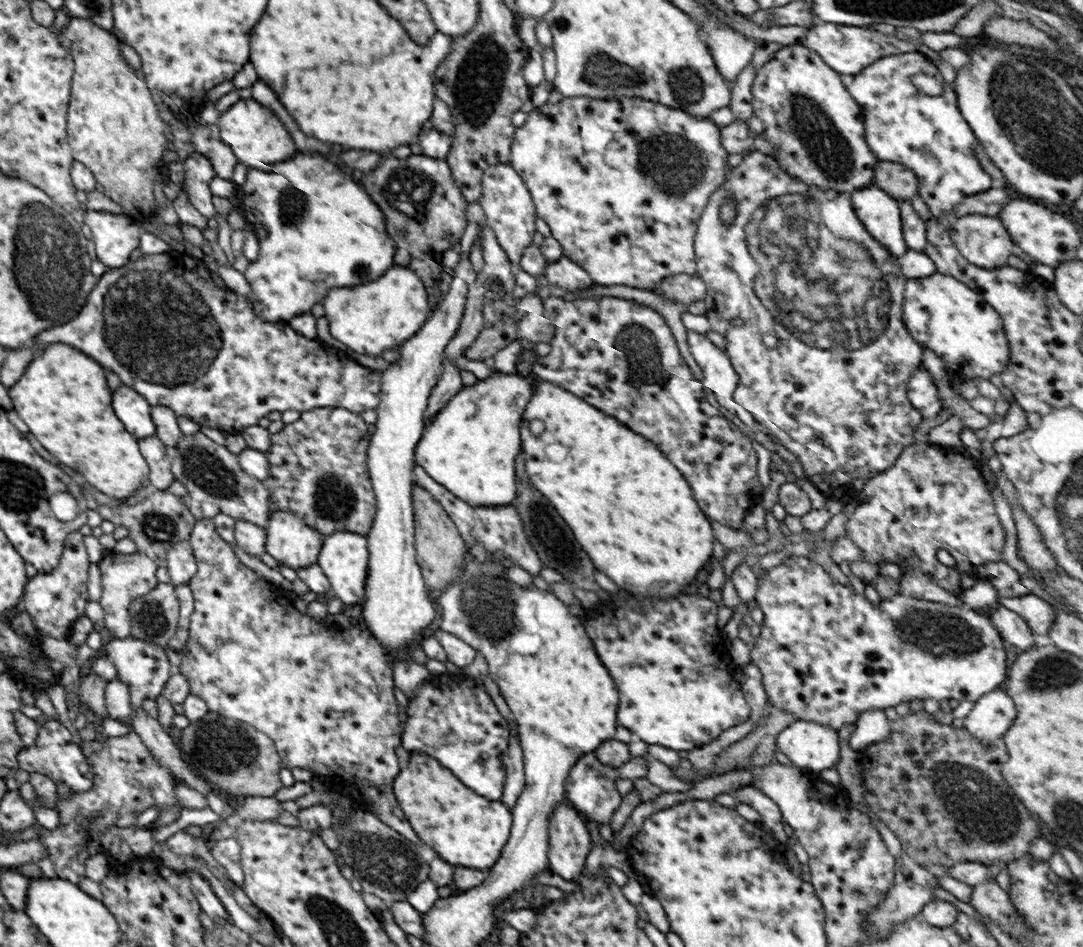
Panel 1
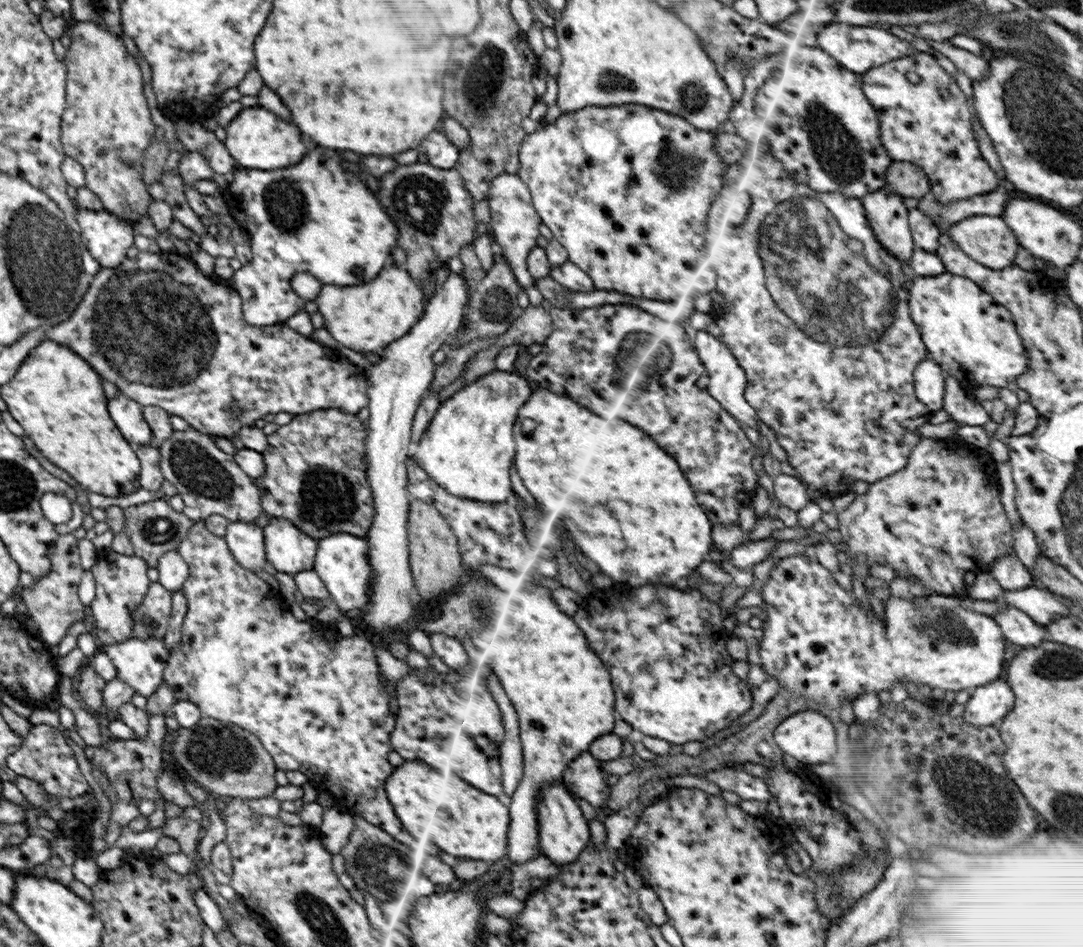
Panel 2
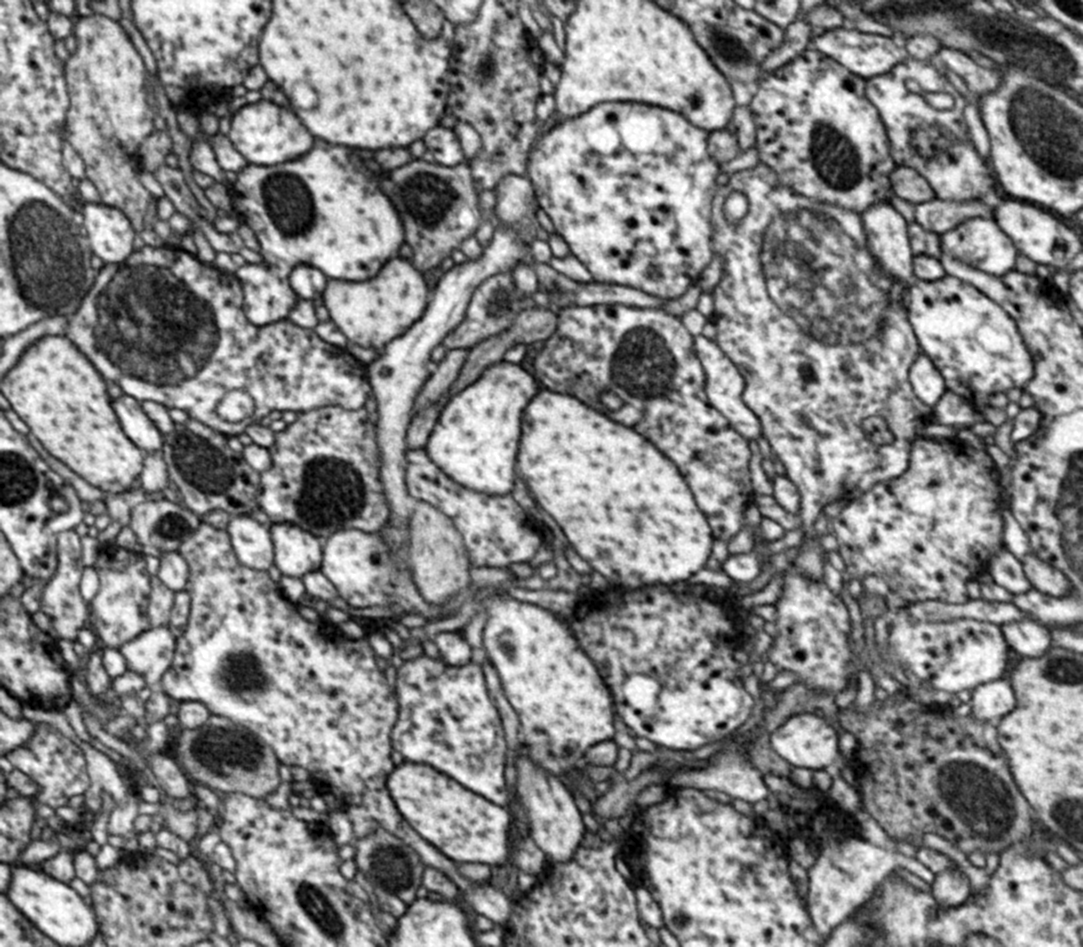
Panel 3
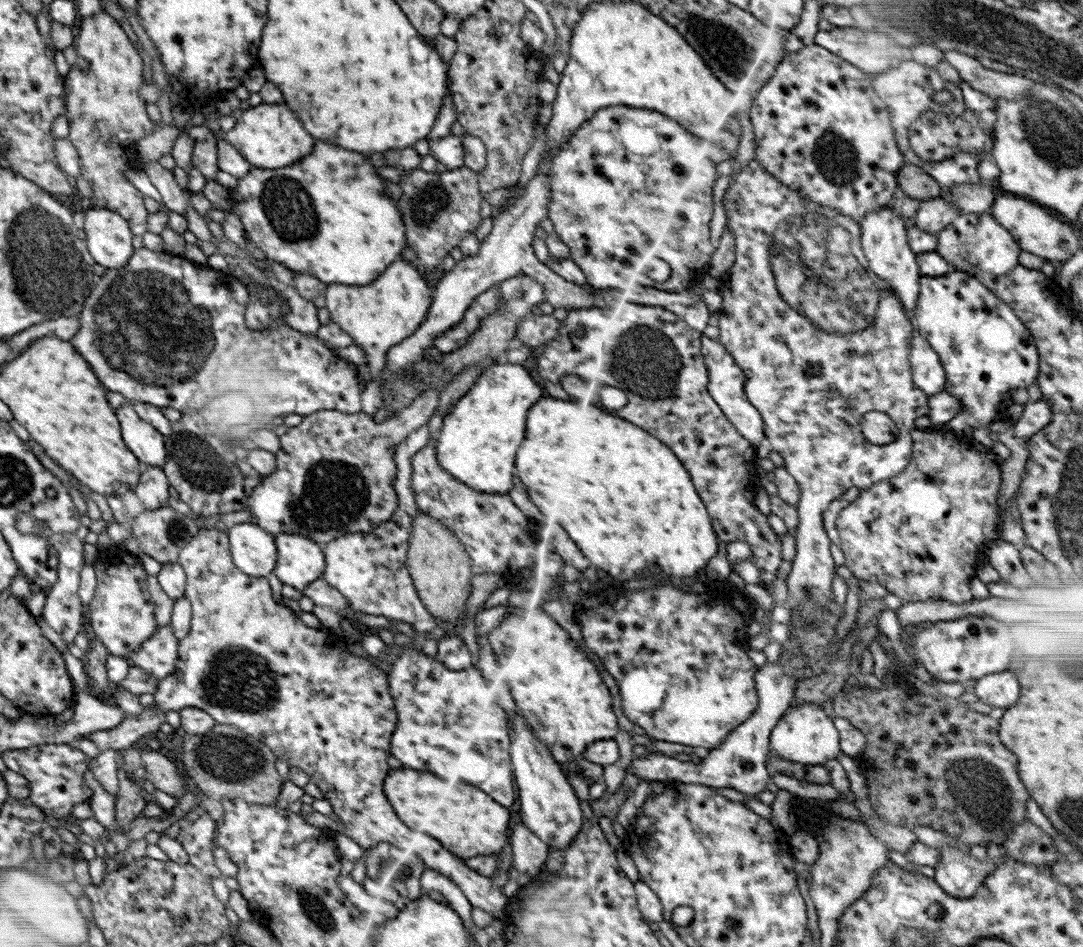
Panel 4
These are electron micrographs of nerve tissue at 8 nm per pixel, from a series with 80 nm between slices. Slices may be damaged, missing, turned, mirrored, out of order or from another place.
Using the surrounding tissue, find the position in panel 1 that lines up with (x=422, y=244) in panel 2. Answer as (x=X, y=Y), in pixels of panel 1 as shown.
(x=418, y=237)

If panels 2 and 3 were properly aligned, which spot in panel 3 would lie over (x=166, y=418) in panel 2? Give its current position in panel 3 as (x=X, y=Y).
(x=168, y=414)

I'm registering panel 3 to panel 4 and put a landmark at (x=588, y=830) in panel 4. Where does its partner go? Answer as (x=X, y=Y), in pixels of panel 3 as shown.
(x=586, y=834)

